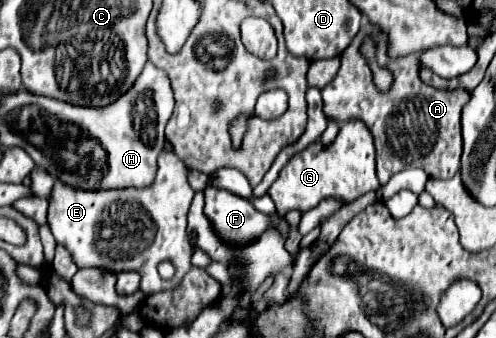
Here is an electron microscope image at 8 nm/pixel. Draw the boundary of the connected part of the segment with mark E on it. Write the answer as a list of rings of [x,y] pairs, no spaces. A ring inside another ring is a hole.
[[[169,151],[159,153],[157,167],[159,167],[157,177],[147,189],[99,189],[99,193],[87,193],[87,189],[71,189],[69,185],[55,181],[47,215],[55,241],[71,253],[73,263],[79,269],[99,267],[99,269],[111,269],[111,273],[135,271],[141,275],[141,291],[145,295],[159,293],[179,285],[183,275],[191,269],[191,253],[193,253],[191,241],[185,231],[187,211],[193,199],[193,189],[187,183],[187,167],[175,153]],[[161,261],[173,263],[175,275],[171,279],[161,279],[161,275],[157,273],[157,265]]]

